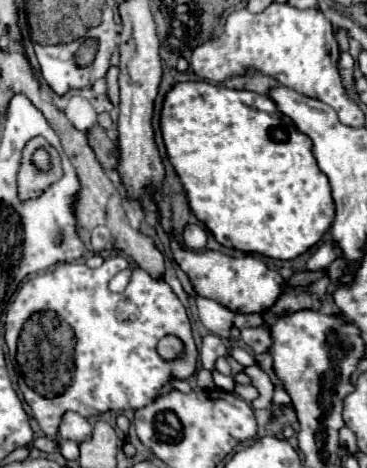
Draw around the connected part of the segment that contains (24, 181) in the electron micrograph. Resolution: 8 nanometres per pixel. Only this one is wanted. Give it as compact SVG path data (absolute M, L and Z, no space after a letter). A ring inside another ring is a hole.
M33 137L25 147L23 147L23 155L21 155L21 165L17 175L17 191L19 191L19 199L27 201L27 199L35 199L39 197L45 188L51 183L59 181L63 177L61 171L61 159L59 153L43 139L43 137ZM43 147L51 159L53 159L53 171L43 172L33 167L31 163L31 155L35 153L35 149Z

